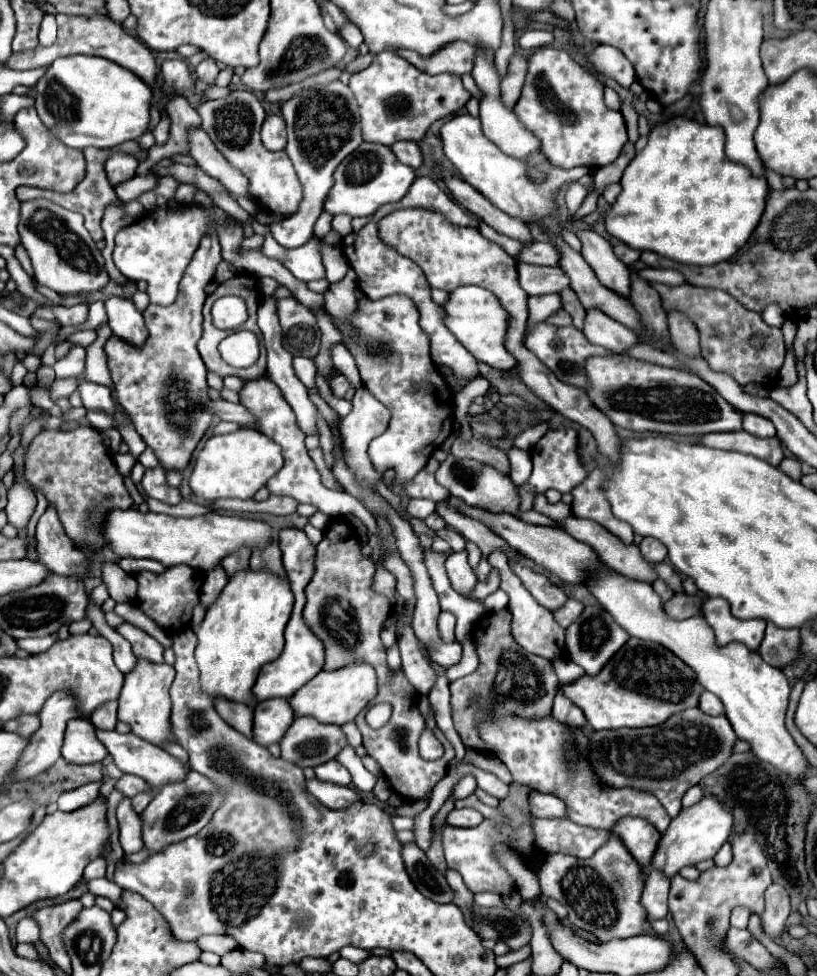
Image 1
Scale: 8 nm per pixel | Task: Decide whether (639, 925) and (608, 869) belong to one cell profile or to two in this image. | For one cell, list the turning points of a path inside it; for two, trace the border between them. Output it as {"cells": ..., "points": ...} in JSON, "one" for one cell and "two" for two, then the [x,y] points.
{"cells":"one","points":[[619,897]]}

